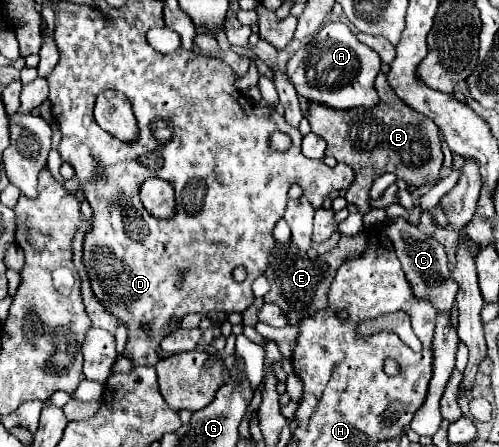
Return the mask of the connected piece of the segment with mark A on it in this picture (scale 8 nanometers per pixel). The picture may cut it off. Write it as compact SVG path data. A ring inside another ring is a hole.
M331 22L321 28L321 32L287 64L289 80L295 90L307 100L319 100L331 108L349 110L349 108L371 108L379 102L375 92L375 76L379 74L381 60L375 50L361 44L355 34L343 22Z

